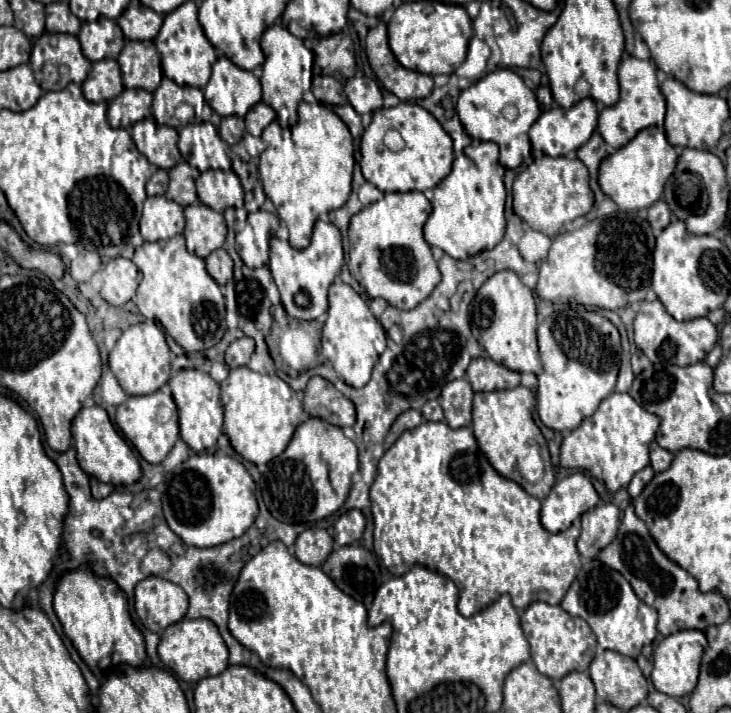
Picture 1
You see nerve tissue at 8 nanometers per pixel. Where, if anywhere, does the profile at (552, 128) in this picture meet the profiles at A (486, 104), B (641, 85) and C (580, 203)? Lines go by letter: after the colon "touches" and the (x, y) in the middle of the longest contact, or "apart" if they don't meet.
A: touches (529, 130)
B: touches (597, 122)
C: touches (556, 156)

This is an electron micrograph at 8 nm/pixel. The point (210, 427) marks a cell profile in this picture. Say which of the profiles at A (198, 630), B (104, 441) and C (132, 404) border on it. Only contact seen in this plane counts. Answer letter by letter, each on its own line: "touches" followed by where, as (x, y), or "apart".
A: apart
B: apart
C: touches (176, 407)

